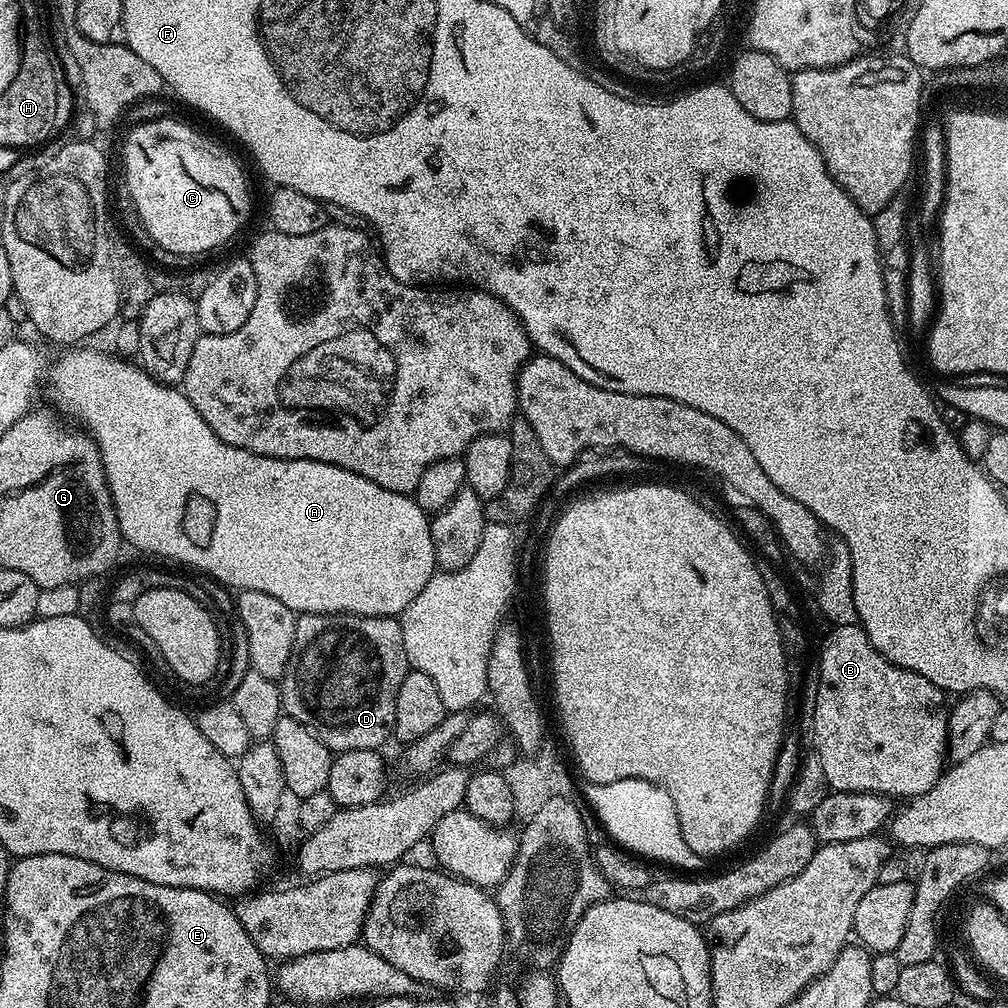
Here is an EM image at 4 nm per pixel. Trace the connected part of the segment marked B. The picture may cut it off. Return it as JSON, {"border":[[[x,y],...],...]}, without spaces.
{"border":[[[859,623],[837,624],[831,629],[832,633],[824,640],[824,645],[820,648],[820,673],[816,676],[816,705],[812,708],[812,745],[811,747],[818,754],[822,762],[822,771],[826,774],[826,782],[829,789],[834,792],[873,792],[883,796],[893,798],[911,798],[921,796],[930,790],[938,782],[946,768],[946,757],[948,754],[948,713],[949,709],[944,708],[946,693],[934,686],[930,678],[922,678],[914,670],[906,670],[902,666],[892,664],[870,642],[870,638],[864,633]]]}

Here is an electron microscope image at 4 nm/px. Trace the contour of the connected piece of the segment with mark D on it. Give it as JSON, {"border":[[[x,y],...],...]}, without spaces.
{"border":[[[305,612],[296,617],[294,646],[280,685],[283,715],[302,722],[329,752],[383,749],[393,735],[398,686],[410,670],[402,642],[402,626],[394,616],[350,616],[339,612]]]}

